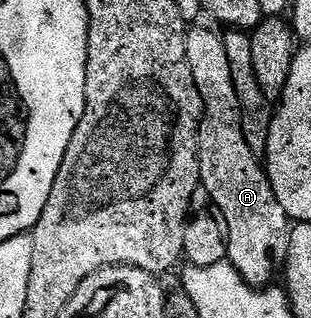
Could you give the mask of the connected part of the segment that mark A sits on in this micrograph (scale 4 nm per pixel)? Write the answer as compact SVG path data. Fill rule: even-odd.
M191 28L186 34L188 47L188 67L192 67L192 79L196 79L196 87L202 100L202 123L198 127L198 158L200 159L200 185L210 197L213 208L218 208L226 230L226 252L230 264L236 267L238 274L250 285L266 287L271 284L274 272L283 268L288 247L292 222L284 207L276 199L272 191L272 183L268 179L263 162L248 147L244 140L244 127L240 127L240 103L236 99L236 87L232 87L232 71L228 68L228 54L224 51L224 43L219 34L210 29Z

